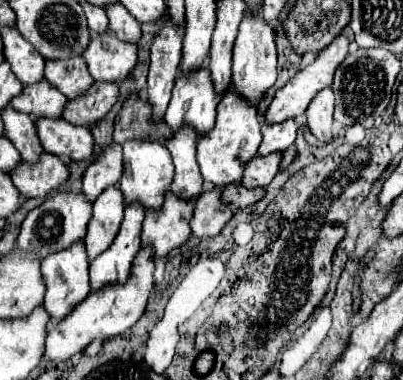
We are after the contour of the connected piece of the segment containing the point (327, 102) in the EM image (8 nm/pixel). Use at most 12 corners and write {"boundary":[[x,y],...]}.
{"boundary":[[331,87],[307,107],[309,129],[319,143],[333,139]]}

